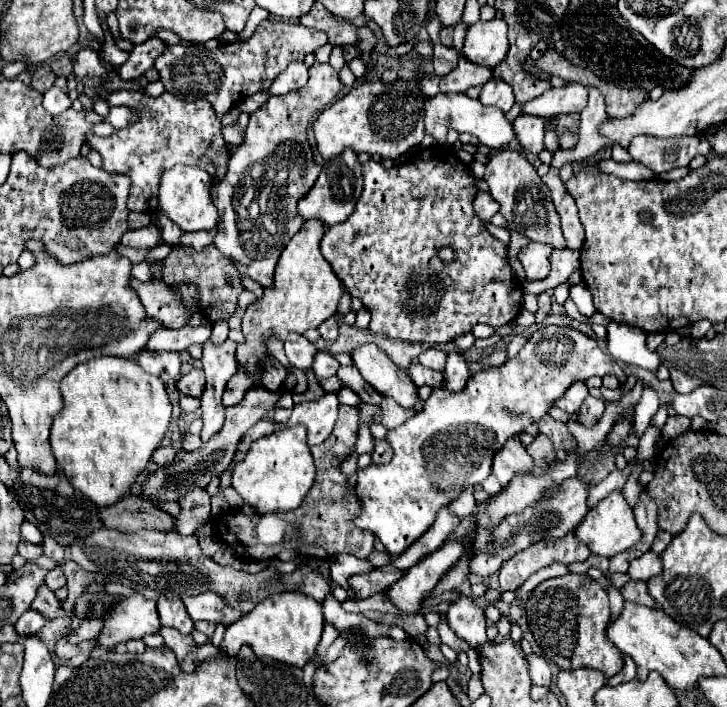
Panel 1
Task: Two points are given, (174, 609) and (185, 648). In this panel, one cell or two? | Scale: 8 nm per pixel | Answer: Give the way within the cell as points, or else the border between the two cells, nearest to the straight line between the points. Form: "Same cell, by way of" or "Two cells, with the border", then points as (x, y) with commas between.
Two cells, with the border (162, 625), (171, 628), (176, 628), (176, 631), (179, 631), (181, 634), (190, 635)

